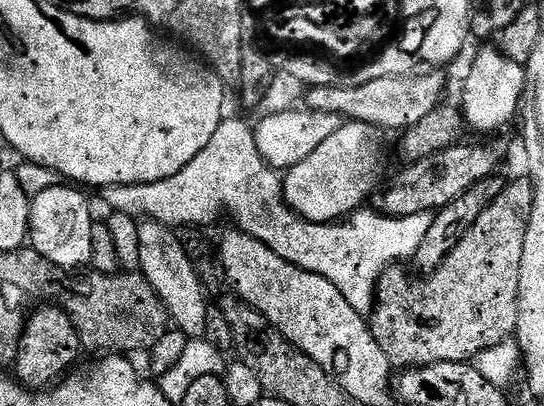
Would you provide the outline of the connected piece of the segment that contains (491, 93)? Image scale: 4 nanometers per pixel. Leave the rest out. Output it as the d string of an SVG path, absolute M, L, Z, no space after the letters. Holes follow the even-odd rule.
M484 46L476 56L468 77L464 80L462 115L467 127L476 132L496 132L512 119L517 119L522 108L526 83L525 65L514 62L496 46ZM492 47L492 48L488 48Z

